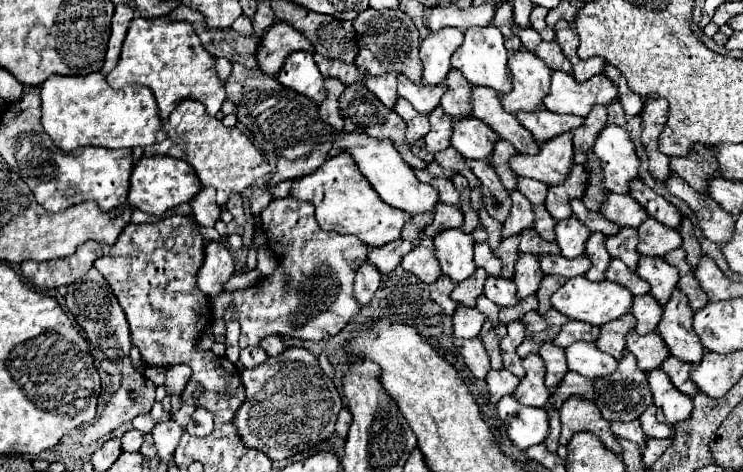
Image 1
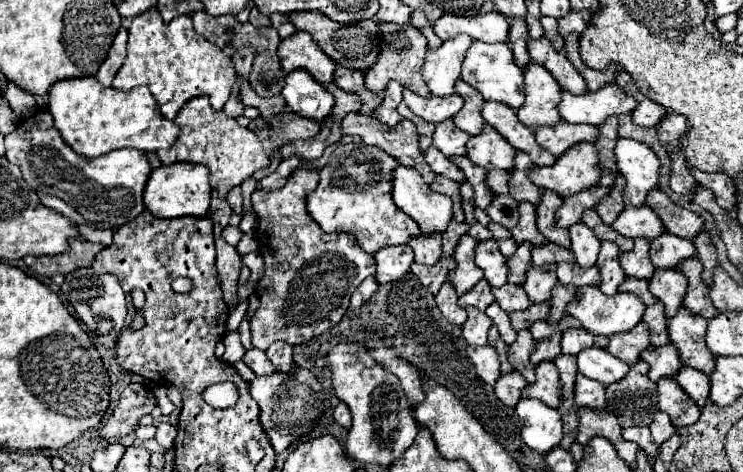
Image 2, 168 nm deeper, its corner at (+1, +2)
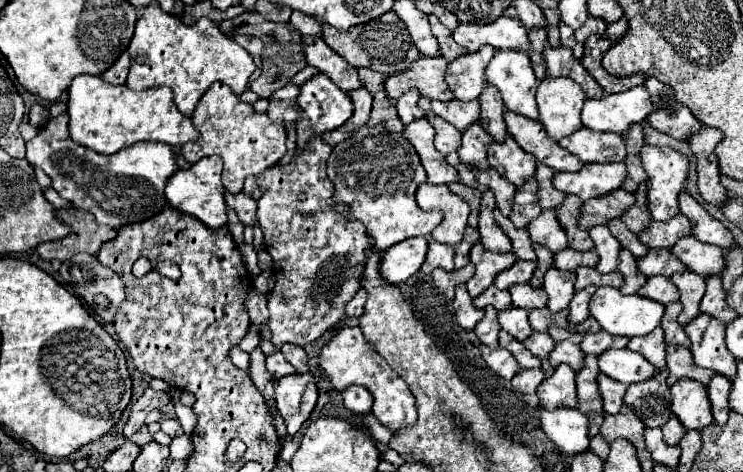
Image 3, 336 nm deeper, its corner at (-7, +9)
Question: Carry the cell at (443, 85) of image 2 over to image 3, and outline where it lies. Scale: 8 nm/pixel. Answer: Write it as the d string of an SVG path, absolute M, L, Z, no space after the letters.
M485 45L485 49L479 49L477 53L465 53L447 65L445 79L449 89L455 93L455 99L471 101L481 95L487 85L483 71L493 57L493 51L493 47Z

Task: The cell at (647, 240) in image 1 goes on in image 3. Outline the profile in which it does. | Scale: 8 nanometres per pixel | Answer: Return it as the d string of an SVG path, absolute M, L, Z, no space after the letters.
M693 235L683 237L681 241L677 241L677 245L673 245L673 249L669 249L669 251L689 271L699 273L703 277L721 275L723 265L725 265L725 257L723 257L723 249L721 247L715 247L715 245L709 245L709 243L701 243Z

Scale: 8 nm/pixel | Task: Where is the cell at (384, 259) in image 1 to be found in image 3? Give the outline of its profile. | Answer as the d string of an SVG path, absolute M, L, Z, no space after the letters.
M413 237L401 241L401 245L393 245L393 249L387 249L381 253L381 265L379 273L389 283L401 283L409 279L425 261L427 255L427 239L425 237Z

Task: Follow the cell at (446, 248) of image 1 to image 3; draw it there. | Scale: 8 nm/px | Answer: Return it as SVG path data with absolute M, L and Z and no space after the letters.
M475 243L471 249L471 261L475 263L475 275L467 281L467 289L471 297L477 297L479 293L483 293L491 283L493 277L511 267L513 261L517 257L513 253L489 253L489 249L485 249L481 243Z

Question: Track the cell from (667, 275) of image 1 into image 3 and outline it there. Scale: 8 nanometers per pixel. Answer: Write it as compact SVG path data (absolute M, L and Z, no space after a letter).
M683 271L683 273L675 273L671 281L673 285L677 285L683 305L683 311L679 313L677 321L681 325L687 325L699 313L699 301L705 295L705 279L693 271Z

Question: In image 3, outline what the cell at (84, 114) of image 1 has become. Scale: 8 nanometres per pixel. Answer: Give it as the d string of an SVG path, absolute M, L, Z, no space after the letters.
M77 75L67 91L71 139L97 153L113 155L119 149L139 141L161 141L171 147L181 147L183 143L195 141L199 137L191 119L179 113L175 107L169 87L133 91L125 85L109 85L95 75Z

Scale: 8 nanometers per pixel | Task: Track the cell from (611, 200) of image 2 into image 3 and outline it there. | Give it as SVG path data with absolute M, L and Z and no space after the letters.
M635 201L623 215L621 221L627 225L627 229L631 229L633 233L639 233L643 229L643 225L649 219L649 209L647 209L647 201Z

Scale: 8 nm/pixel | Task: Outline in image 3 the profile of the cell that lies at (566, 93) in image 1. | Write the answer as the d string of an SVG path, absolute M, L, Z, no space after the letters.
M633 87L623 93L585 99L581 121L595 131L625 133L631 123L641 123L651 113L651 99L645 87Z

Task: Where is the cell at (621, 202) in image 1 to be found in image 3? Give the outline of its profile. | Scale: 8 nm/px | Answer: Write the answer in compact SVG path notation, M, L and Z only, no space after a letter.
M685 215L671 217L669 221L653 221L637 235L645 247L673 247L677 239L691 235L691 223Z

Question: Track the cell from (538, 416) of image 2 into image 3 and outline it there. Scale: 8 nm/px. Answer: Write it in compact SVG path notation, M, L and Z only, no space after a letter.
M539 405L537 411L541 417L541 429L561 451L575 455L589 449L589 419L581 411L569 407L549 411L543 405Z

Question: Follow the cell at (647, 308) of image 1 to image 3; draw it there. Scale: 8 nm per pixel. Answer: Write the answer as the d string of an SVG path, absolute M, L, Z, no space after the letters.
M669 303L665 305L665 317L661 319L661 327L665 331L665 341L669 345L683 345L683 347L689 347L689 339L683 331L683 327L677 323L677 313L681 311L681 303Z

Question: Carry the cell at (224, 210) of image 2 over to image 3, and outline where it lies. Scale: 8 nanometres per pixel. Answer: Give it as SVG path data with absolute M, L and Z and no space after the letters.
M225 193L225 201L227 205L237 213L237 217L243 221L243 225L253 225L257 221L257 201L253 201L251 197L247 197L245 193Z

